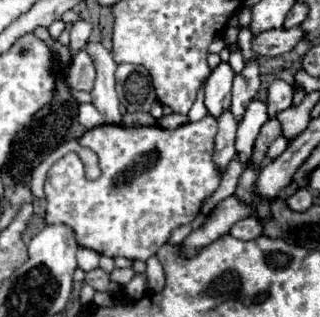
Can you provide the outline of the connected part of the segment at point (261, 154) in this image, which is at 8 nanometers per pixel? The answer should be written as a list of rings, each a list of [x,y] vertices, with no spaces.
[[[269,119],[263,127],[261,127],[261,133],[255,141],[255,147],[253,147],[253,153],[249,157],[249,165],[253,169],[259,169],[259,163],[263,163],[265,155],[267,155],[267,149],[269,145],[281,135],[281,123],[277,119]]]

